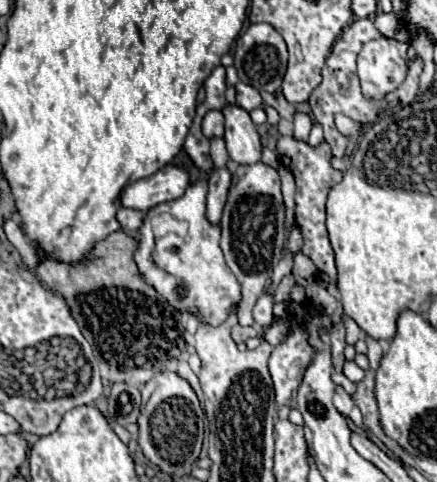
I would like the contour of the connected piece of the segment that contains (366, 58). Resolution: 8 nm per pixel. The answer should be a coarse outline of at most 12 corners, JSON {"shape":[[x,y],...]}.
{"shape":[[371,40],[357,58],[365,98],[405,80],[407,44]]}

